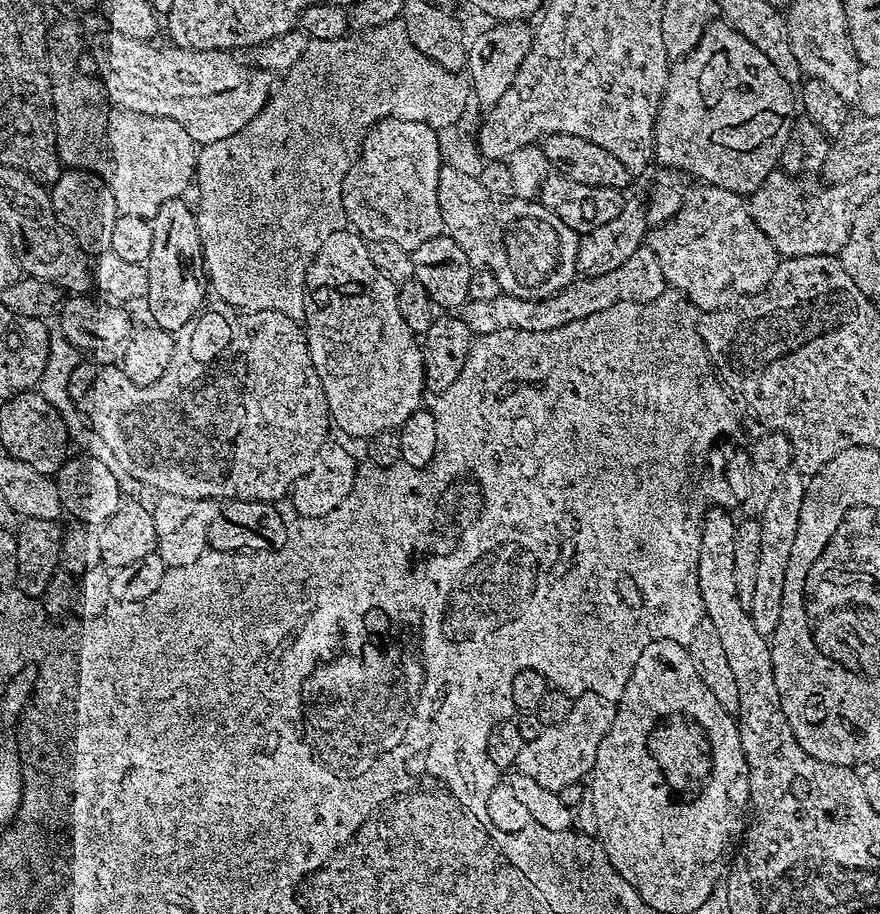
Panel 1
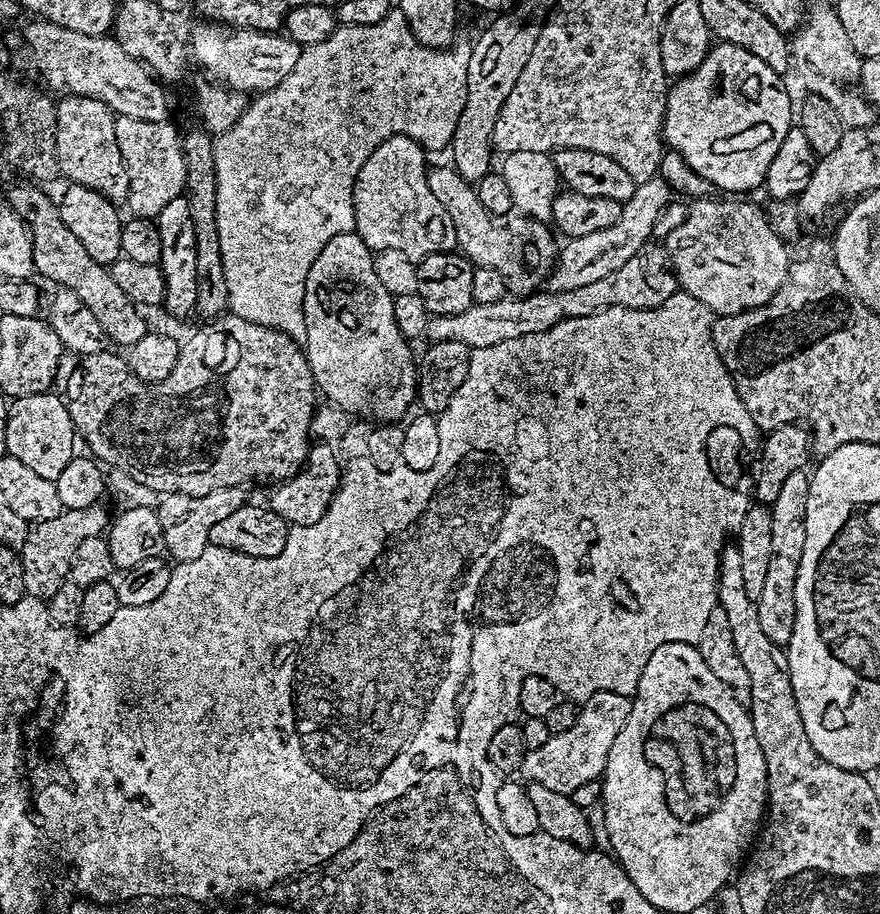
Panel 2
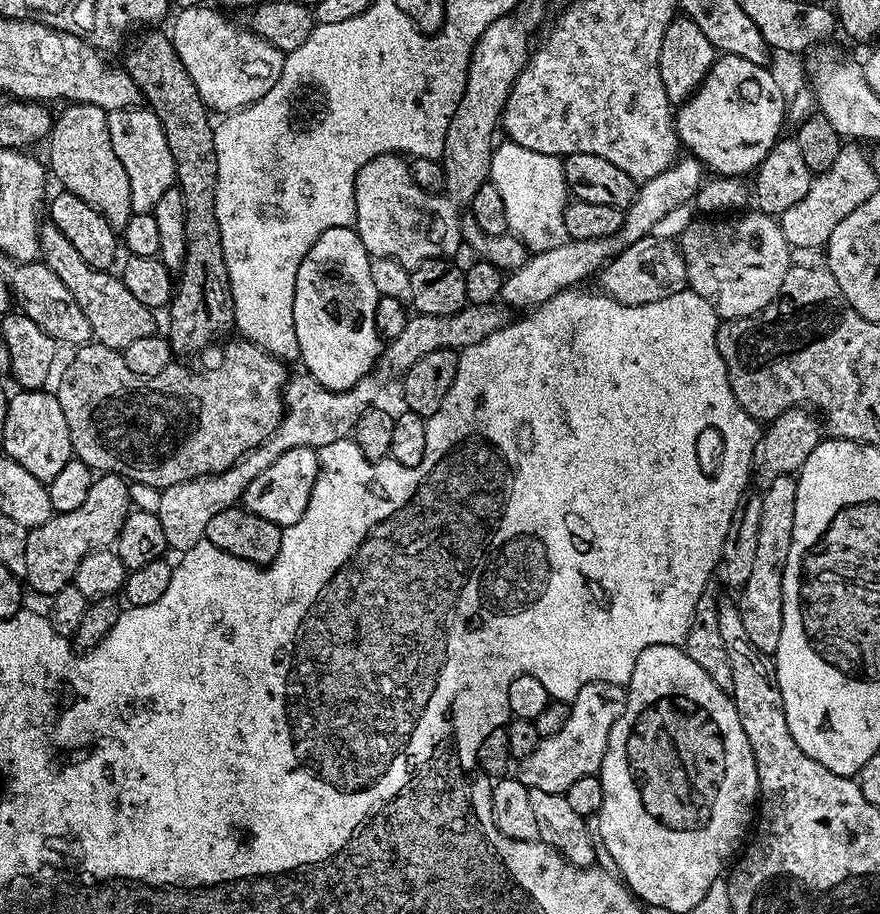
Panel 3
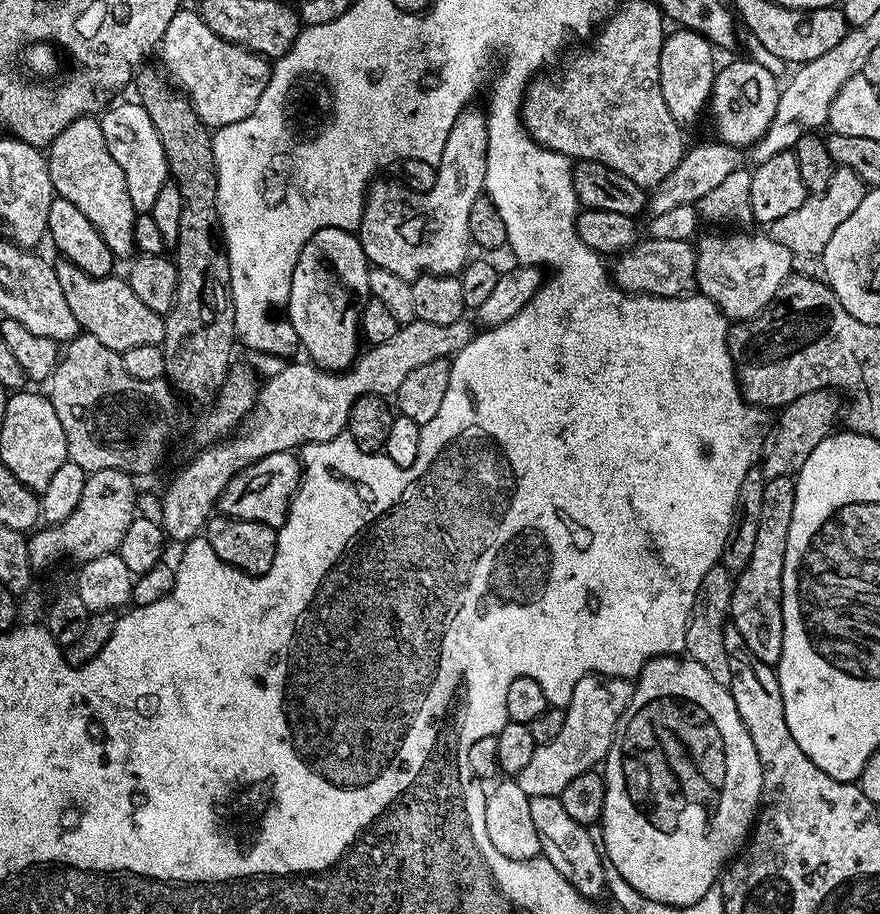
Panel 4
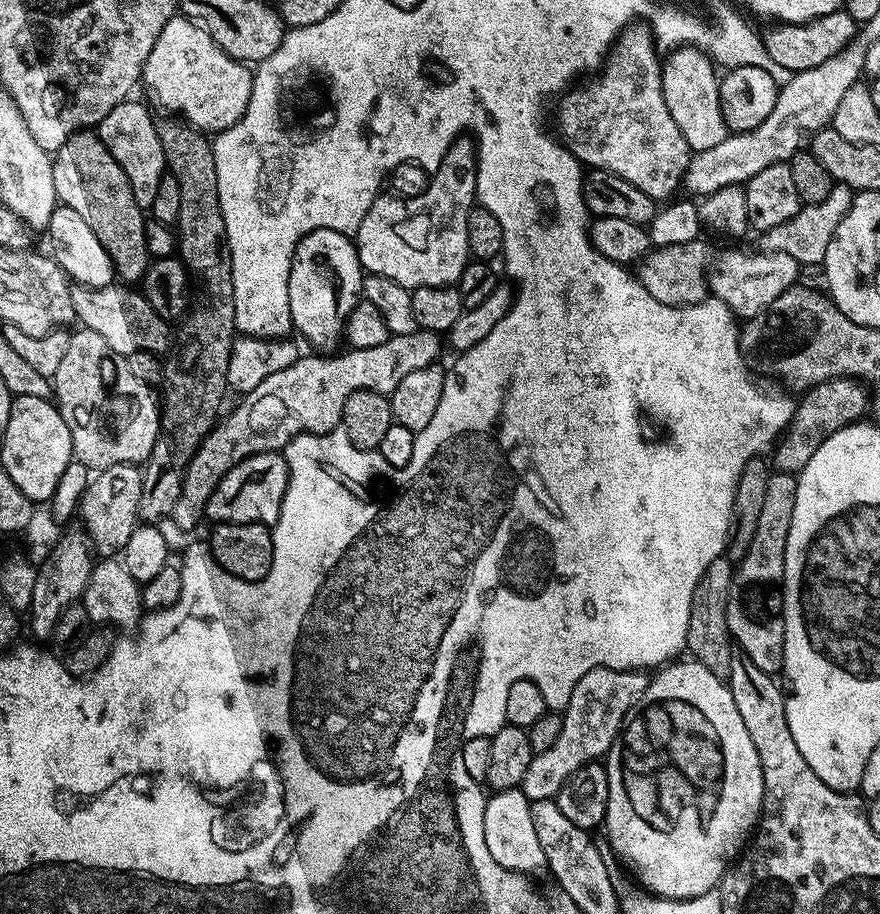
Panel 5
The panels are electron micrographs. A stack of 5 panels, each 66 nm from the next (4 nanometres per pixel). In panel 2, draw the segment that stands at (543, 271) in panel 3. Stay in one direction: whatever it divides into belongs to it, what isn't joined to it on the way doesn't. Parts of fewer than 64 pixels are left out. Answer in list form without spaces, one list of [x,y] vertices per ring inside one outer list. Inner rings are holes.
[[[655,175],[646,182],[637,184],[634,194],[630,194],[628,200],[622,203],[622,214],[618,214],[618,220],[605,226],[602,230],[594,230],[594,234],[582,234],[571,237],[568,245],[559,249],[556,262],[552,265],[547,277],[546,288],[550,292],[565,292],[576,290],[578,286],[586,286],[589,282],[595,282],[598,278],[606,278],[606,274],[614,274],[618,266],[638,250],[642,250],[645,244],[653,239],[652,231],[654,222],[670,203],[670,191],[666,182]]]

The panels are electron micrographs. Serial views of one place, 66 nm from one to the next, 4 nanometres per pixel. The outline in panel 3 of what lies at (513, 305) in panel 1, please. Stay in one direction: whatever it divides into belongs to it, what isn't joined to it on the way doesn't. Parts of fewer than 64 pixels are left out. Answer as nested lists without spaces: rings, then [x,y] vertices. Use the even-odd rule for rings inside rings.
[[[643,236],[608,261],[598,273],[599,280],[599,291],[603,295],[623,304],[638,306],[646,302],[658,302],[662,298],[670,298],[670,294],[685,291],[688,275],[677,241]],[[496,302],[468,304],[462,310],[449,316],[409,315],[406,330],[402,330],[402,334],[398,334],[398,338],[387,341],[382,352],[382,364],[385,364],[392,372],[404,374],[423,355],[432,354],[443,348],[463,350],[482,342],[486,337],[494,335],[509,323],[510,316],[508,315],[510,315],[509,309]]]

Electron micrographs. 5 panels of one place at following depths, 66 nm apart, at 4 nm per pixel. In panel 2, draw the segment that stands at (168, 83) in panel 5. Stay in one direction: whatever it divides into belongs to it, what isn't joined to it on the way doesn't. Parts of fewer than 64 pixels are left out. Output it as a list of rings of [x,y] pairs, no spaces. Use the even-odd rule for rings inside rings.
[[[199,22],[192,28],[192,44],[190,40],[190,56],[208,72],[213,72],[215,79],[226,88],[234,88],[245,94],[261,94],[269,92],[290,70],[294,70],[294,62],[298,62],[302,48],[293,40],[276,32],[255,32],[252,28],[229,28],[227,26],[213,26],[208,22]]]

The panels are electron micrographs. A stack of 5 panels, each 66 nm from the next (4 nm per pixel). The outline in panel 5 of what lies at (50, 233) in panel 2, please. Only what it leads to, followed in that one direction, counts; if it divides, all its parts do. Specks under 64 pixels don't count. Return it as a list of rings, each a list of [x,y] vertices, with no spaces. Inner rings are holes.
[[[116,282],[104,288],[87,288],[84,284],[76,284],[72,288],[72,305],[76,320],[83,327],[94,330],[94,334],[99,334],[119,356],[126,358],[135,352],[167,353],[174,340],[173,333],[172,336],[168,333],[169,321],[163,320],[152,309],[143,294],[139,291],[131,292],[128,288],[131,287],[121,286]]]

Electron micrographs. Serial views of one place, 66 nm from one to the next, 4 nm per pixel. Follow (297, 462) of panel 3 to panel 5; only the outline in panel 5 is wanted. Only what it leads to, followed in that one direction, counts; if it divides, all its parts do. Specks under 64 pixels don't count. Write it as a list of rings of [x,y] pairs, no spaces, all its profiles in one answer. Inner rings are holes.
[[[280,452],[254,454],[234,466],[208,499],[207,519],[216,524],[275,525],[288,496],[288,463]]]

